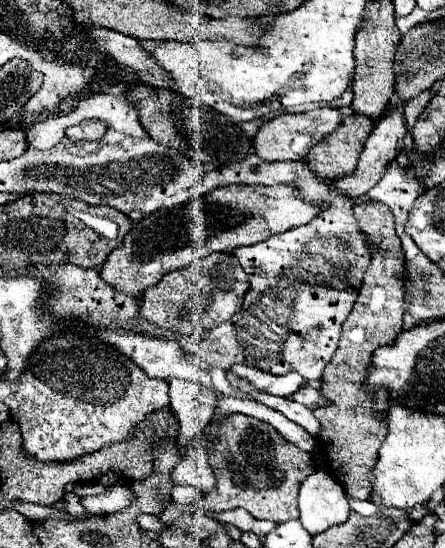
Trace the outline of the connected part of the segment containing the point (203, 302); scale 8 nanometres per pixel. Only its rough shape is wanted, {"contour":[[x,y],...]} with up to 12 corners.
{"contour":[[231,251],[163,275],[141,317],[191,335],[229,321],[249,277]]}

